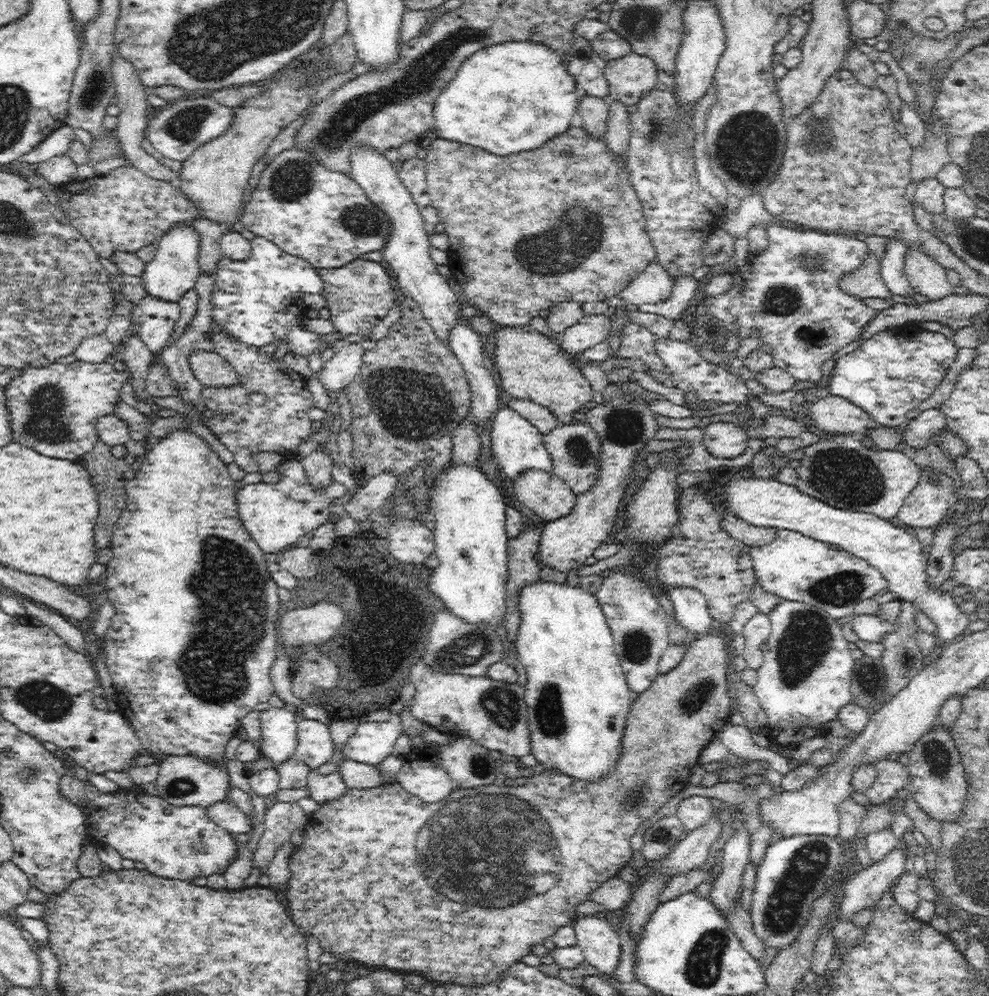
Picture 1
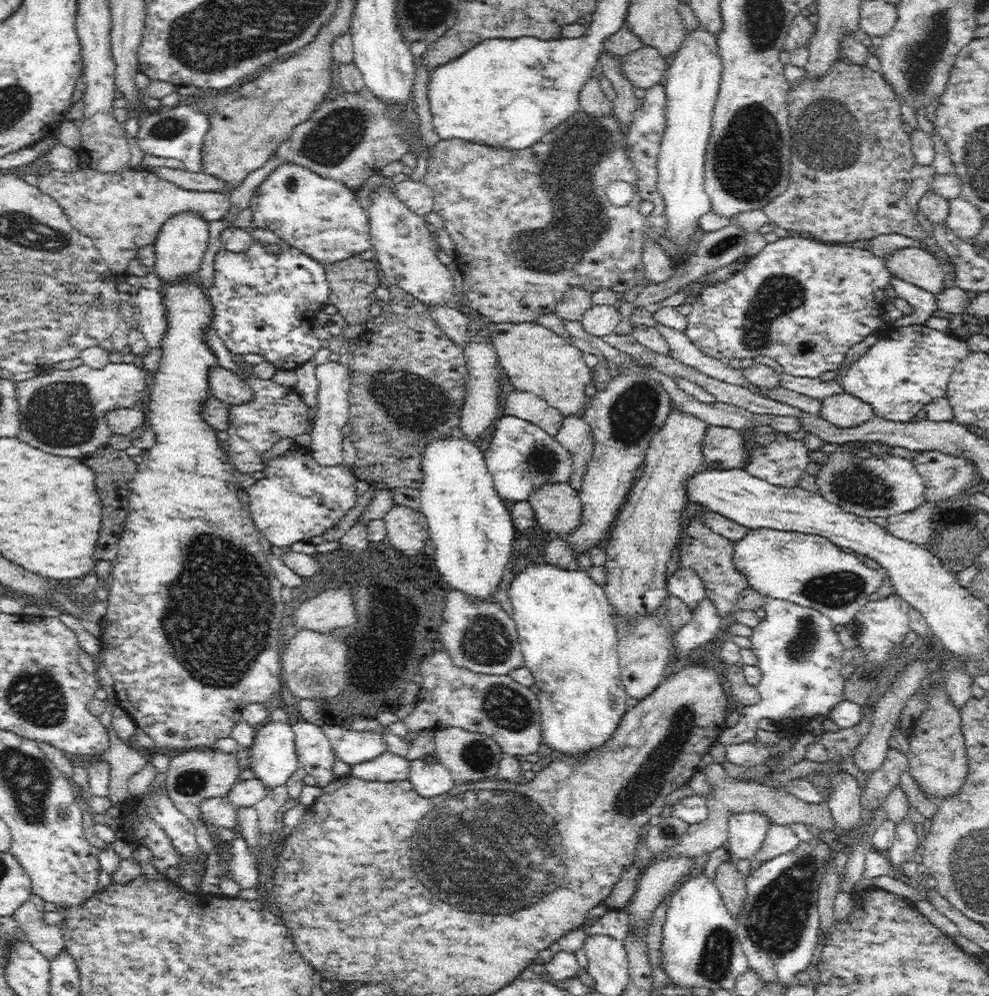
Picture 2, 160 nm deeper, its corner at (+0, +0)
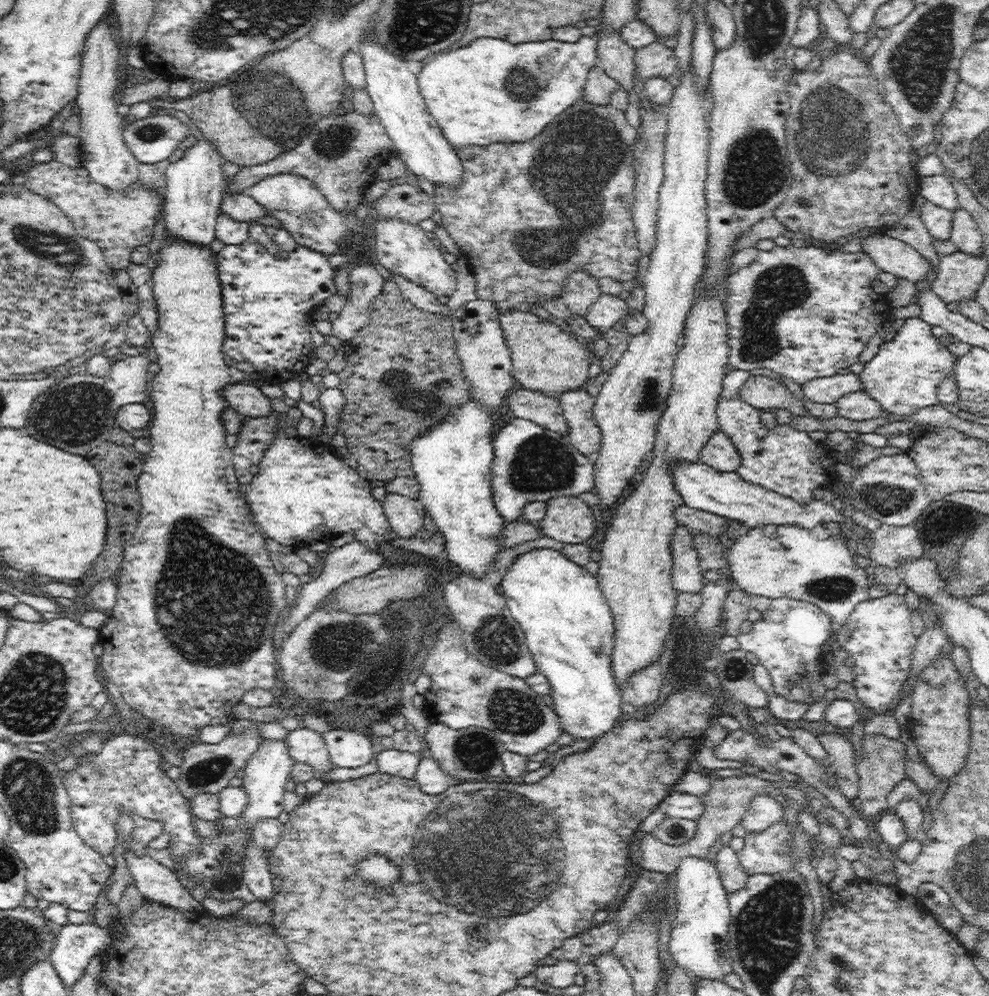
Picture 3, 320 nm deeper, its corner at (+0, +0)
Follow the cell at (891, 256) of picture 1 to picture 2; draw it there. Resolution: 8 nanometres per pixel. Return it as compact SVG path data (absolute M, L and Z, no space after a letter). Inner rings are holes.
M891 274L889 284L896 291L897 296L907 300L913 308L913 313L893 321L890 323L890 328L904 328L904 326L912 326L912 324L926 325L926 322L938 309L935 294L929 293L914 283L904 282L895 274Z

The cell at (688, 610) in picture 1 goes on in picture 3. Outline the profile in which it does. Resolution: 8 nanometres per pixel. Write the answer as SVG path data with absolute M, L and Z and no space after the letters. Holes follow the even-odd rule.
M678 525L672 539L673 572L671 582L677 592L696 594L704 588L703 574L699 568L697 551L693 546L695 534Z

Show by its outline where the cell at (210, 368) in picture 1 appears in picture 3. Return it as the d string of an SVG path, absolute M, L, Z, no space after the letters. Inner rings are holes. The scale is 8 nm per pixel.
M243 381L228 384L222 393L224 393L229 406L237 410L244 418L268 416L277 406L270 397L260 391L260 387L254 386L254 382Z

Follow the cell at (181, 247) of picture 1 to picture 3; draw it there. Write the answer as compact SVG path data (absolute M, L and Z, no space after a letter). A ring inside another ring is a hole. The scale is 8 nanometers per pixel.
M206 139L199 140L194 146L185 151L184 156L178 161L170 163L166 172L166 191L163 194L164 206L164 228L168 234L180 241L194 243L198 245L210 246L215 239L215 228L218 215L220 214L220 206L224 200L224 194L227 194L227 185L229 184L229 175L222 168L225 164L224 158L220 152L214 149L214 145Z

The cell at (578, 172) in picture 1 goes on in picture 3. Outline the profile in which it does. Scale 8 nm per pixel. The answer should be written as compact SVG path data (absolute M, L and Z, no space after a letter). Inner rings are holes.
M582 99L572 107L566 108L565 112L562 112L552 124L548 124L533 139L521 143L492 143L486 146L454 148L460 157L462 167L464 167L463 184L458 189L434 185L436 190L433 201L437 211L441 214L441 224L449 232L450 238L459 246L463 256L468 260L470 269L474 272L477 298L494 301L500 315L512 309L531 311L531 306L534 303L552 297L560 298L567 276L577 270L584 270L597 279L610 277L620 282L631 281L636 277L641 252L638 248L632 214L635 199L634 186L636 186L636 176L638 176L634 163L633 145L639 138L639 130L630 126L626 122L626 118L606 117L612 114L610 112L610 110L614 110L612 106L606 108L608 112L604 110L604 107L595 106Z

